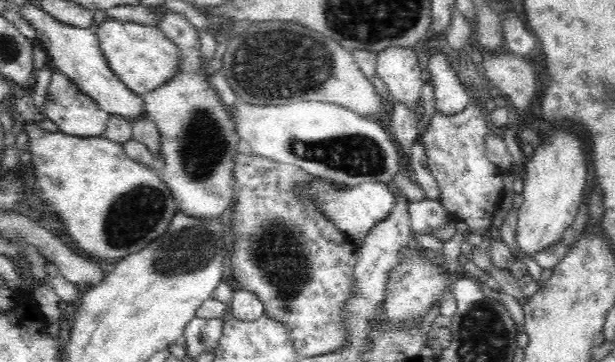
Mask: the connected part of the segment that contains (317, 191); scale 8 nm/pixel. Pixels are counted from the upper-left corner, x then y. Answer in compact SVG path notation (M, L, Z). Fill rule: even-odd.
M315 176L315 179L307 179L301 185L295 185L295 192L301 200L313 200L315 204L319 205L319 209L321 209L319 212L327 214L337 224L341 234L347 240L355 242L357 248L364 244L371 228L374 228L374 225L382 222L382 219L388 216L395 203L395 193L391 186L379 181L366 181L353 187L342 187L337 182L330 183L330 180L317 179L317 176ZM321 181L327 181L327 183L321 183Z

